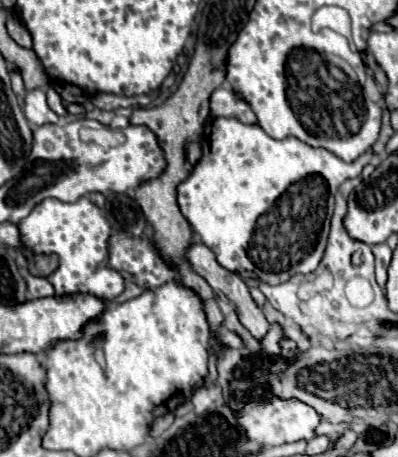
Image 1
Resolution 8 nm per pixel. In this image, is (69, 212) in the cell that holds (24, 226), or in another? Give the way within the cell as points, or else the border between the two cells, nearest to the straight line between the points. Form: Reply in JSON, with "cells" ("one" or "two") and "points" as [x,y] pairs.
{"cells":"one","points":[[59,216]]}

